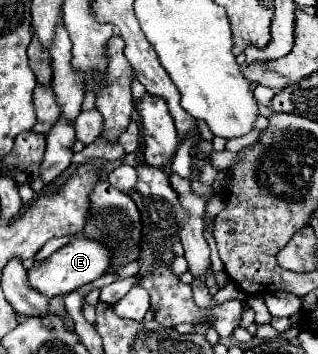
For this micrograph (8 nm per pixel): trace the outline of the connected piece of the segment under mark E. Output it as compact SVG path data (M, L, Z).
M76 235L68 245L52 253L48 259L34 263L32 269L28 271L28 281L34 289L44 293L46 297L56 297L72 293L82 285L96 281L106 271L108 271L108 251L104 251L100 243L92 243L92 239L80 239L80 235Z

